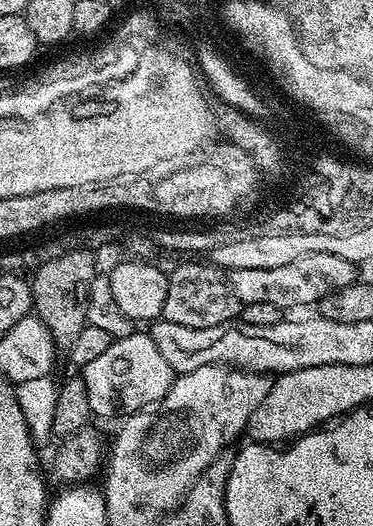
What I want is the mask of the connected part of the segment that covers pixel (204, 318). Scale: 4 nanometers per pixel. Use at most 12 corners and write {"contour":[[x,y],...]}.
{"contour":[[306,253],[279,269],[210,261],[167,272],[162,318],[190,329],[246,305],[319,304],[357,264]]}

